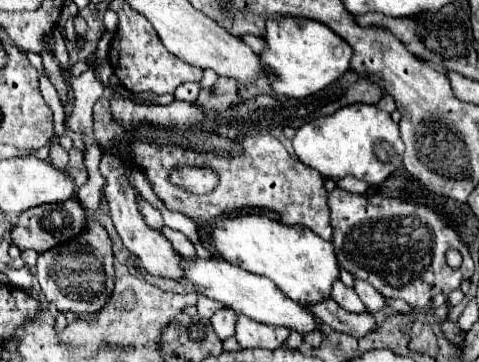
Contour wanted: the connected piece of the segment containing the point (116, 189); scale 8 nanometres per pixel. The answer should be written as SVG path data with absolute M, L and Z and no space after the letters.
M105 153L101 157L101 163L99 163L99 169L103 173L103 177L107 179L105 187L103 187L103 193L109 201L109 209L111 209L111 217L113 217L113 223L115 223L115 229L123 241L123 245L135 253L143 267L151 273L151 275L161 275L161 277L169 277L169 279L181 279L183 277L183 267L177 263L181 259L181 255L173 249L173 245L167 241L167 237L151 227L145 225L139 209L137 209L137 201L135 201L135 193L133 193L133 187L129 185L127 177L123 175L123 165L119 163L119 159L113 155L113 153Z

